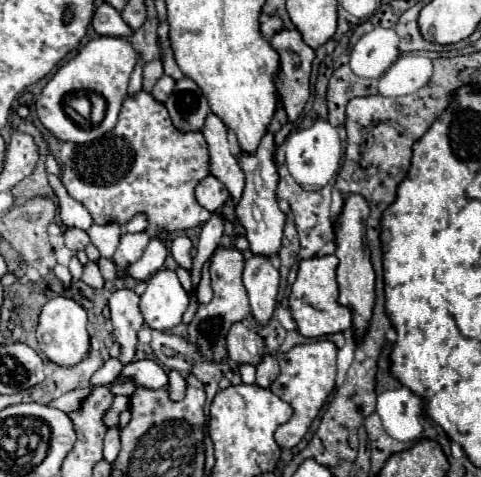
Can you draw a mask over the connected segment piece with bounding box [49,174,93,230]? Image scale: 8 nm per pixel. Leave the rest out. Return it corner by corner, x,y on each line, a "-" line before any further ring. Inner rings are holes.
51,174
51,176
49,176
49,184
51,184
51,188
53,188
55,194
57,194
57,200
59,200
59,218
61,218
61,222
63,222
63,226
87,230
87,228
93,224
91,214
87,212
87,208
85,208
81,202
77,202
75,198
71,198
71,196
67,194
61,178
57,178
57,176

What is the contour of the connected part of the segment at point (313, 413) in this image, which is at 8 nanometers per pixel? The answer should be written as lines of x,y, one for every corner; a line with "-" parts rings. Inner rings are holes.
329,340
297,344
289,352
277,354
281,374
271,384
271,392
293,408
293,416
289,418
289,422
281,424
275,432
275,440
281,448
289,448
289,450
295,448
301,442
301,438
305,436
305,432
309,430
311,422
317,418
323,404
327,402
331,390
335,388
335,376
337,376
335,356
337,356
337,346

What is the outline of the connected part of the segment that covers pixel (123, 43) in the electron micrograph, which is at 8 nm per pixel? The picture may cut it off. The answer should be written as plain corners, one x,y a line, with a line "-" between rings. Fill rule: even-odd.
97,36
97,38
89,40
83,48
79,48
79,52
73,58
69,58
55,72
55,76
43,88
39,100
35,102
39,120
59,140
83,144
83,142
91,142
91,140
103,136
105,132
113,130
115,124
117,124
117,116
119,116
121,104
123,104
123,100
127,96
129,76
131,76
135,64
137,64
137,52
135,52
135,48
131,46
129,40
125,40
125,38
113,38
113,36
-
85,90
101,94
105,98
105,102
107,102
105,120
99,126
85,128
85,122
79,122
77,118
73,118
71,114
67,114
67,110
63,108
63,98
67,94
77,94
77,92
85,92

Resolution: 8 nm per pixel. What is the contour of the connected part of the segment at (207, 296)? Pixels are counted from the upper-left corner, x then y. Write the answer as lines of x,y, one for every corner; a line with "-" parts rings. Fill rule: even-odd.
208,259
201,271
201,280
197,288
197,298
200,304
207,304
213,298
213,291
210,284
209,272
210,260

